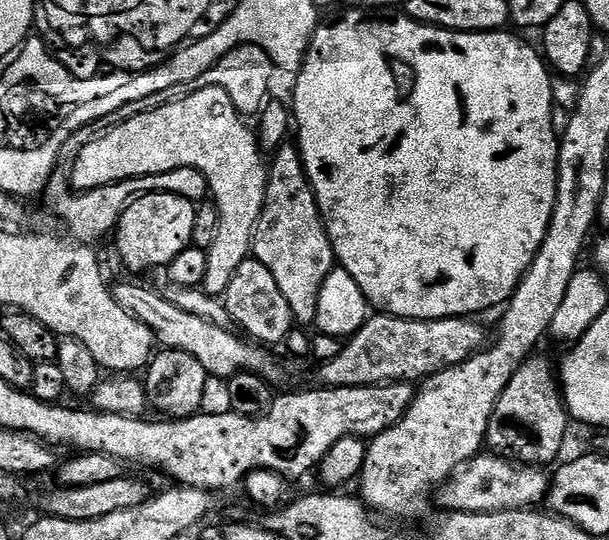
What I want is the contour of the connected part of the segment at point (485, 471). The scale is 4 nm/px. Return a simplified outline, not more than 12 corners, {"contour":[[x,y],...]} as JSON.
{"contour":[[498,454],[464,464],[437,504],[518,512],[549,496],[539,466]]}

